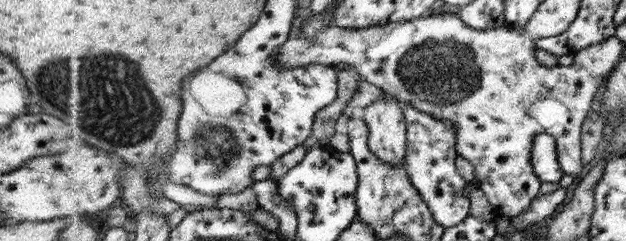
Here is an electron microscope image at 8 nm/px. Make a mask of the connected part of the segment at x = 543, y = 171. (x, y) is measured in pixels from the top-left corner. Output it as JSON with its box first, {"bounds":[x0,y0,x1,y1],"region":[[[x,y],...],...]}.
{"bounds":[532,134,564,183],"region":[[[537,134],[532,143],[532,166],[541,182],[558,183],[564,175],[556,152],[556,139],[549,134]]]}

